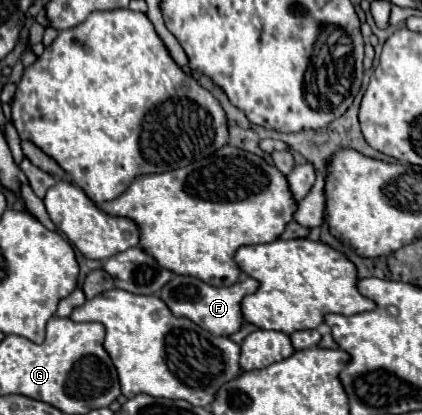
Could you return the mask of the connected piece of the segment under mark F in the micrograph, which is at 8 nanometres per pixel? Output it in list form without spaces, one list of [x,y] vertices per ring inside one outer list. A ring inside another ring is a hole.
[[[172,274],[172,278],[168,280],[168,286],[164,286],[164,290],[160,290],[158,298],[172,310],[172,314],[188,318],[192,322],[196,322],[200,328],[216,334],[216,336],[230,336],[234,332],[238,332],[240,324],[242,324],[242,314],[240,314],[240,300],[246,294],[256,292],[258,282],[254,278],[240,278],[236,284],[232,286],[210,286],[204,284],[198,278],[192,276],[178,276]]]

